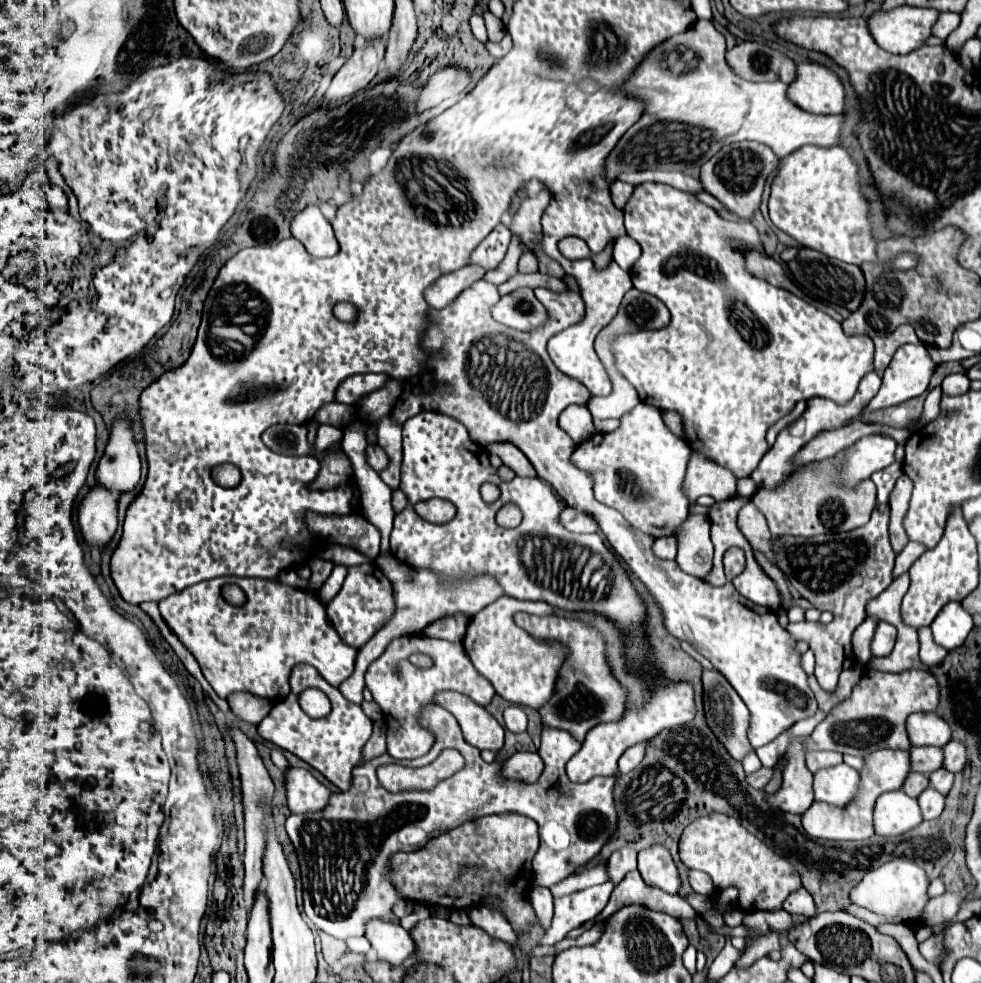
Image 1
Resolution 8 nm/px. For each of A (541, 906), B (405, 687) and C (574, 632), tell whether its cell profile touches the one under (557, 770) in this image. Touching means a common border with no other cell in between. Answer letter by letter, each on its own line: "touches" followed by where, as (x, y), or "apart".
A: touches (541, 886)
B: touches (423, 730)
C: touches (565, 730)

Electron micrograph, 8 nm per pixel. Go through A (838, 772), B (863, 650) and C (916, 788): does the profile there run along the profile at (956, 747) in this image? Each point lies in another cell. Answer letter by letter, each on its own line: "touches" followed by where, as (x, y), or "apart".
A: apart
B: apart
C: apart

